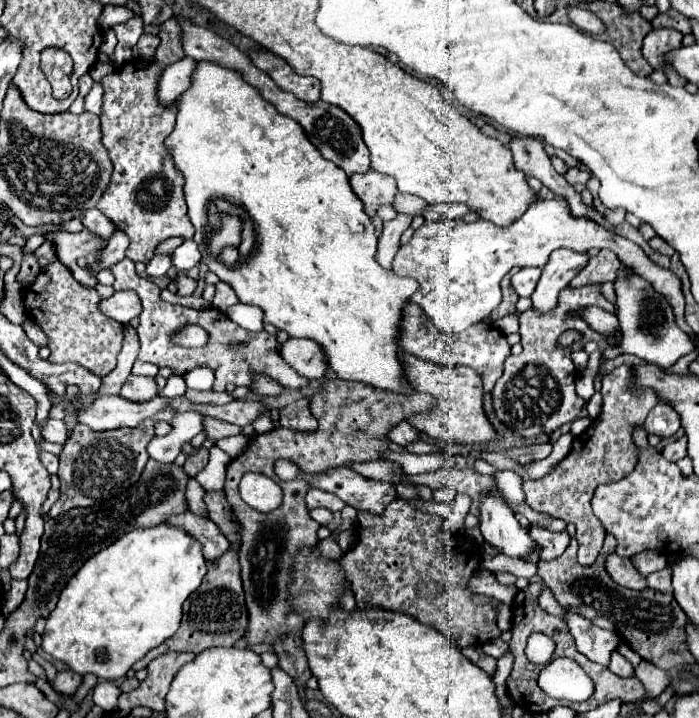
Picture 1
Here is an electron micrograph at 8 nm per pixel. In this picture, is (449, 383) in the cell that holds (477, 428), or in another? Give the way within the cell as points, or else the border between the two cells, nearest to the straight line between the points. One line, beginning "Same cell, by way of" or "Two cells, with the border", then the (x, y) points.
Same cell, by way of (460, 407)

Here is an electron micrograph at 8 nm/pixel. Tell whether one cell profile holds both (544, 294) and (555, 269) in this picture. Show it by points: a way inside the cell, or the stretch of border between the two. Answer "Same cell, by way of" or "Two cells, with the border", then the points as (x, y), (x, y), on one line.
Same cell, by way of (545, 280)

